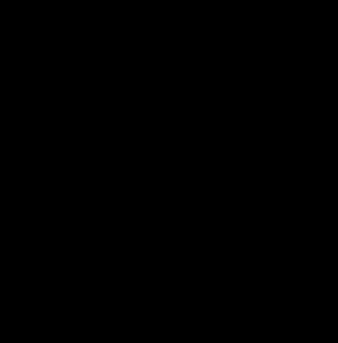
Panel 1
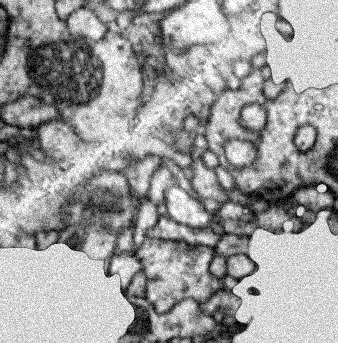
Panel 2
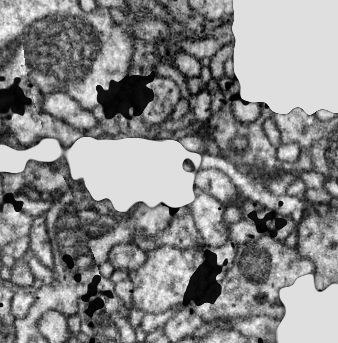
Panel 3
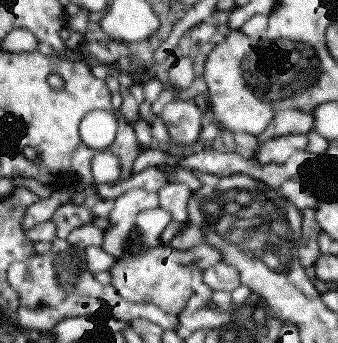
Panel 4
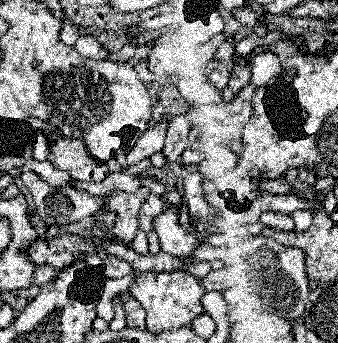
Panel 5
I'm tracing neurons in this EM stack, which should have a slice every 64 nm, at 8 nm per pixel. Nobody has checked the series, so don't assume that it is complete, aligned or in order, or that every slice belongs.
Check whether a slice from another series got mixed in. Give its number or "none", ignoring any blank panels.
none

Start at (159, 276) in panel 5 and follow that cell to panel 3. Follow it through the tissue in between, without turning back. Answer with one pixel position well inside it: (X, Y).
(171, 276)

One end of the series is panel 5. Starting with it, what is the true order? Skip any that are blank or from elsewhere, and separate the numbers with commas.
5, 2, 4, 3

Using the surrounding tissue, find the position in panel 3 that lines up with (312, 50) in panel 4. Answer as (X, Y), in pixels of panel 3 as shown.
(30, 29)

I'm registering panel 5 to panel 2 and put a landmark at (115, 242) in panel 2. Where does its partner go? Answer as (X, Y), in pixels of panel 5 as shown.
(111, 273)

